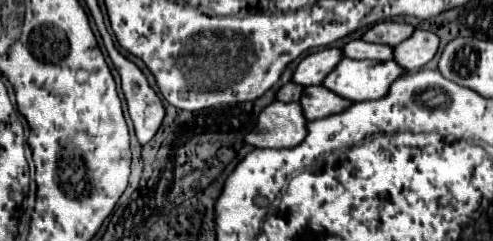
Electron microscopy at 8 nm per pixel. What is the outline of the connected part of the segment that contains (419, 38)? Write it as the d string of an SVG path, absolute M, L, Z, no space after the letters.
M415 30L411 38L393 46L393 60L407 72L423 68L437 52L439 38L429 30Z

